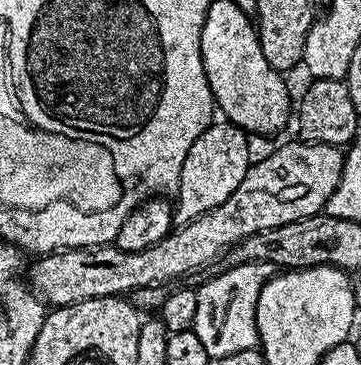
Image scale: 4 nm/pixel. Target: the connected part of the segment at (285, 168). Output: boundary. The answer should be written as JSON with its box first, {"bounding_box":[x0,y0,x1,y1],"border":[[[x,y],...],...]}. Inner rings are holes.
{"bounding_box":[28,140,344,307],"border":[[[293,140],[287,146],[271,152],[267,158],[262,158],[251,165],[240,186],[228,197],[224,204],[215,210],[200,215],[187,223],[171,229],[170,235],[160,244],[152,248],[144,248],[144,252],[124,252],[113,244],[95,244],[89,250],[60,250],[53,254],[44,254],[33,259],[28,266],[28,282],[35,294],[51,307],[71,306],[93,298],[116,298],[133,295],[134,291],[145,286],[170,284],[173,278],[182,278],[193,270],[202,270],[214,261],[221,259],[226,251],[237,246],[248,236],[256,232],[264,232],[272,228],[280,228],[280,224],[292,224],[296,220],[304,220],[313,214],[325,211],[326,202],[337,185],[340,184],[344,168],[344,154],[339,147],[325,146],[315,142]]]}

